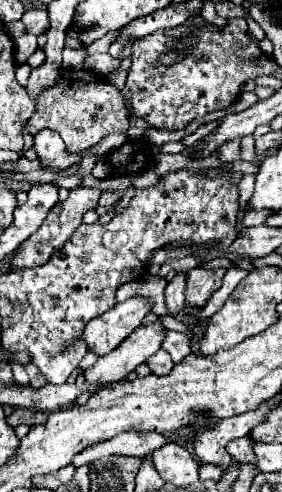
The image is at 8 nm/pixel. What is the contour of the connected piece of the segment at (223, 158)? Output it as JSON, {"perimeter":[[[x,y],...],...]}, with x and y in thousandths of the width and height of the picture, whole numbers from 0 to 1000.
{"perimeter":[[[851,280],[780,297],[766,309],[780,317],[780,329],[830,329],[830,325],[844,325],[851,321]]]}

